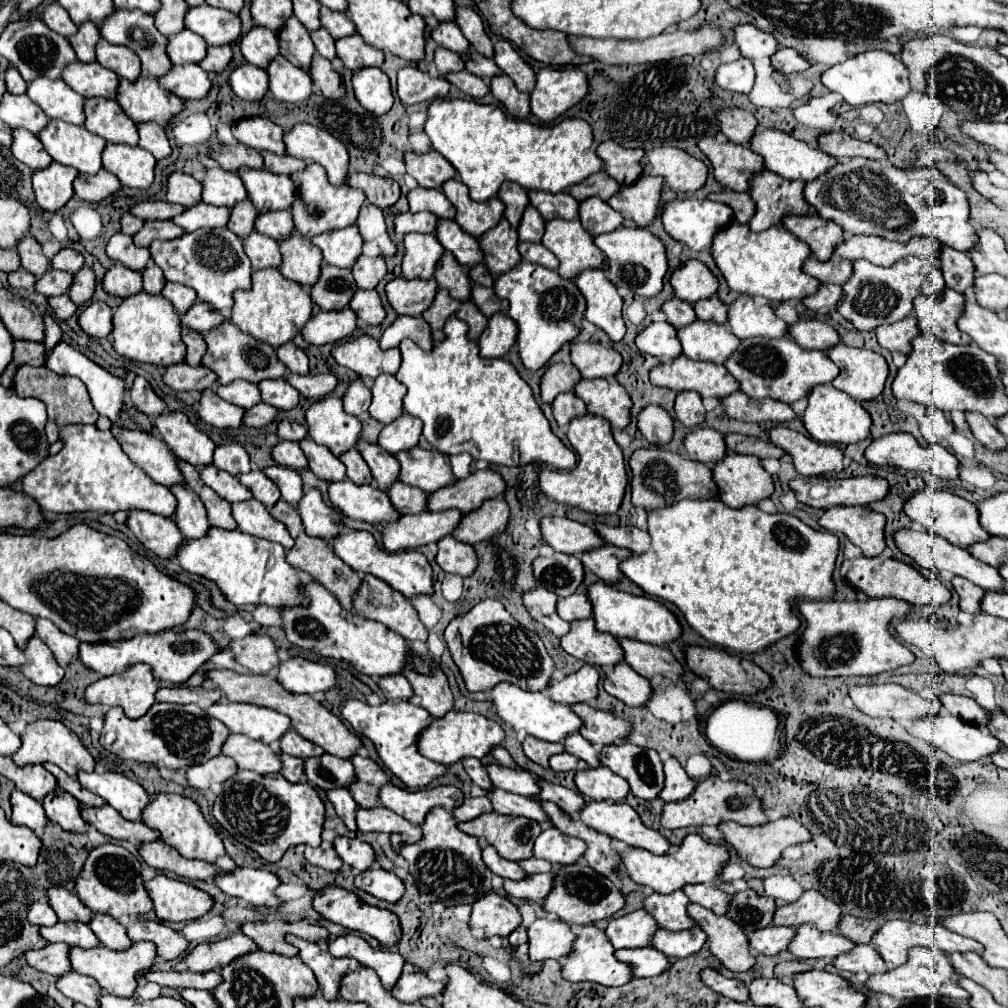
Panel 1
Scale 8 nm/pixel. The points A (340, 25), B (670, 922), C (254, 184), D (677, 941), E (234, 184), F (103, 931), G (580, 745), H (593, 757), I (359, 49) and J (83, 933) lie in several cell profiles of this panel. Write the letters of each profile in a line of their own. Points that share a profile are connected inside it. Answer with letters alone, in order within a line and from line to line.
A
B
C
D
E
F
G H
I
J

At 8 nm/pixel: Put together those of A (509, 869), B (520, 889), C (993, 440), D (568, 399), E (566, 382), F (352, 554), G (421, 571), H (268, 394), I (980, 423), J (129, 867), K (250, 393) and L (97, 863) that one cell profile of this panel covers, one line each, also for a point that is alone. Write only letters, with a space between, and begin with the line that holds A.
A
B
C I
D
E
F G
H
J L
K

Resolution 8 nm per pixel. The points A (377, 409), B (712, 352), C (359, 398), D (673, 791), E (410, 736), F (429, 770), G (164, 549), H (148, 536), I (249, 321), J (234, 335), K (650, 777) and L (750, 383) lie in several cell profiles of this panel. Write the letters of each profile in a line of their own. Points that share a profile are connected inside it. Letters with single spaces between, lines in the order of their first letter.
A
B
C
D
E F
G H
I
J
K
L

